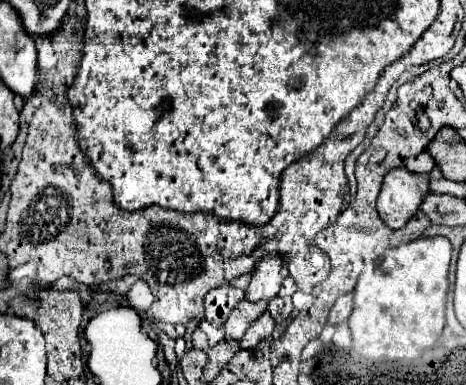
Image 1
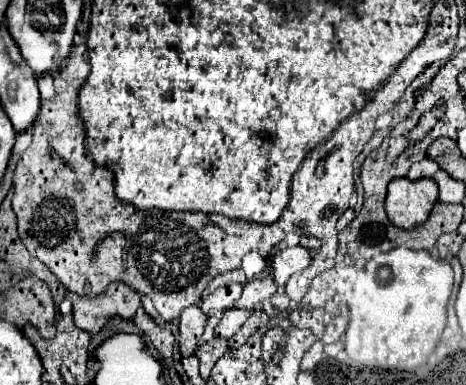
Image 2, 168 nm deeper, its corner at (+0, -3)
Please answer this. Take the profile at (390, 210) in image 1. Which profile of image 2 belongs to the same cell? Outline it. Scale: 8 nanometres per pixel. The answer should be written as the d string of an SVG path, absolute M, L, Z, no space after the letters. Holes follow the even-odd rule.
M394 178L388 184L388 194L386 194L386 214L392 224L408 230L418 224L424 224L438 200L438 186L432 178L420 178L420 180L408 180L408 178Z

